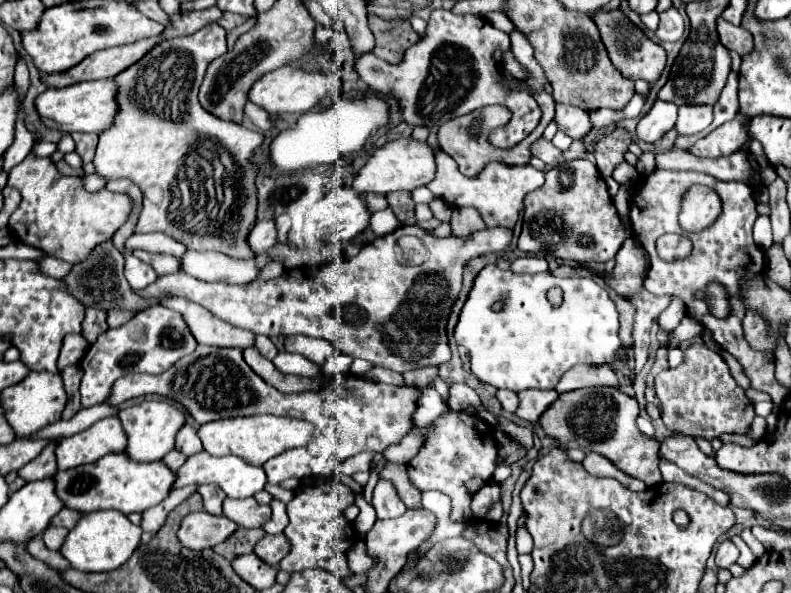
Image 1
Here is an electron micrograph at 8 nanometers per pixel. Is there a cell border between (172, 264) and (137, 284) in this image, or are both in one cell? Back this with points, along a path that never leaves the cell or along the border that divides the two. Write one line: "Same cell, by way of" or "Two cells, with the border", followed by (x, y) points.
Two cells, with the border (133, 253), (142, 262), (152, 266), (159, 277)

